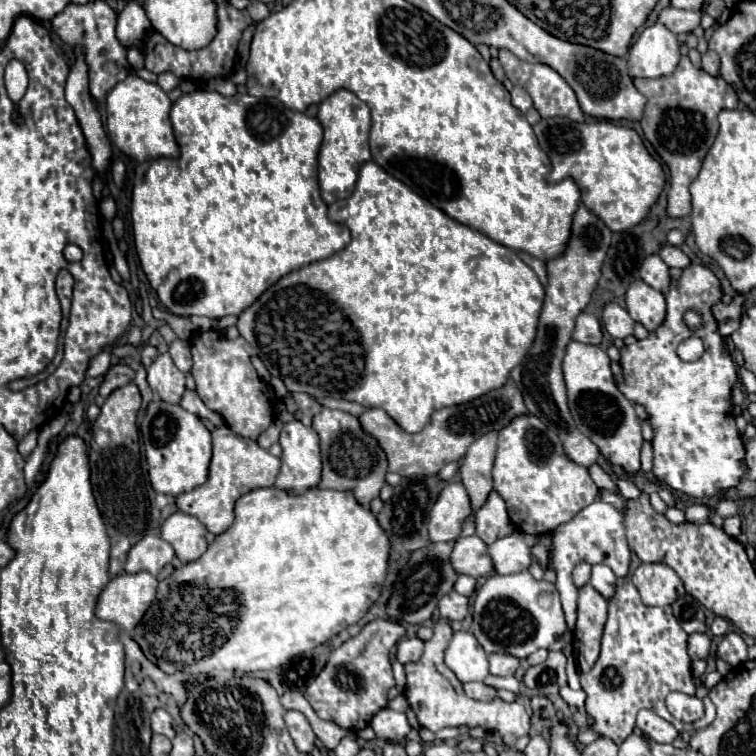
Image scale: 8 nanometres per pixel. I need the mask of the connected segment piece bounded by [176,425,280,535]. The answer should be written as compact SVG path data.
M226 425L216 427L216 431L212 433L212 445L214 445L214 455L210 463L208 481L196 487L194 491L178 495L176 505L180 511L200 519L210 533L220 535L234 523L234 503L238 501L238 497L242 497L252 489L274 485L276 475L280 471L280 459L270 455L266 449L258 447L256 441L236 435Z

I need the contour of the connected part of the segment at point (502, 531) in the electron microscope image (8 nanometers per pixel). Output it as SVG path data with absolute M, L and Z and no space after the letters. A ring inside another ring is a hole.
M492 491L488 495L488 501L484 503L484 507L480 507L474 513L474 521L476 521L476 535L488 545L494 543L496 539L502 539L514 533L514 525L508 517L506 503L498 495L498 491Z

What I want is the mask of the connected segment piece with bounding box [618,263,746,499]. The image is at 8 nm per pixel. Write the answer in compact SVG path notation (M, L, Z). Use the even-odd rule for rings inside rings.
M690 263L678 281L672 281L670 291L666 293L666 303L668 303L668 313L664 323L652 331L644 341L638 341L630 347L622 347L620 353L620 365L624 373L624 383L620 383L620 391L626 395L628 401L640 403L648 411L650 425L654 429L654 469L652 473L656 479L664 485L668 485L672 491L686 493L690 497L714 497L724 489L736 487L740 477L746 473L746 463L744 463L744 445L742 437L736 429L734 423L734 413L732 413L732 387L738 381L738 373L734 367L734 361L722 351L722 337L718 333L718 323L712 315L712 307L720 301L722 297L722 287L720 279L704 265ZM686 309L696 309L704 317L704 327L698 331L690 331L682 317ZM686 337L700 337L704 341L704 355L694 361L686 363L676 355L676 347L680 341Z

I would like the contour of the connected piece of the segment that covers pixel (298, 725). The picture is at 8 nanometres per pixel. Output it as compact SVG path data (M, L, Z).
M286 711L284 713L284 721L286 721L286 727L288 727L296 747L300 751L304 751L304 753L310 753L314 749L316 735L314 735L308 719L300 711Z

